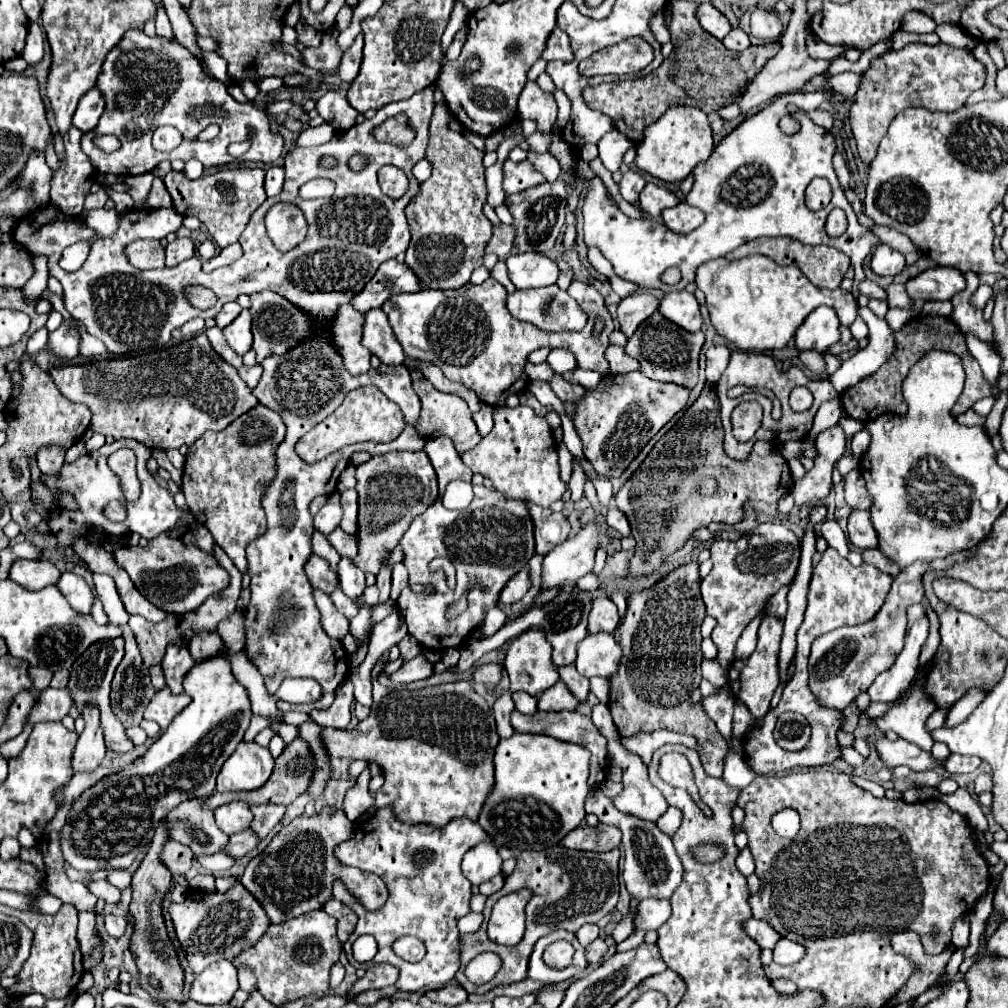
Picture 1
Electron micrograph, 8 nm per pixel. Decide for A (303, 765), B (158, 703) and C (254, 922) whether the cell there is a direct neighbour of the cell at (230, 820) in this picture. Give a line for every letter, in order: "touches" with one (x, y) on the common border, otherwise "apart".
A: touches (232, 802)
B: apart
C: apart

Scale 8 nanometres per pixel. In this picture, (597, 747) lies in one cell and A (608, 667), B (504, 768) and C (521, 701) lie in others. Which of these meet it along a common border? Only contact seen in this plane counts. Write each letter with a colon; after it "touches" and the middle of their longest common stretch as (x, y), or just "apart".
A: apart
B: touches (567, 742)
C: touches (526, 714)

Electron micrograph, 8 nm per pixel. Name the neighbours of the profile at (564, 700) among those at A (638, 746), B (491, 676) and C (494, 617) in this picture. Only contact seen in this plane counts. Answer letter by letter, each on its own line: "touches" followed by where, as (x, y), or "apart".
A: apart
B: apart
C: apart

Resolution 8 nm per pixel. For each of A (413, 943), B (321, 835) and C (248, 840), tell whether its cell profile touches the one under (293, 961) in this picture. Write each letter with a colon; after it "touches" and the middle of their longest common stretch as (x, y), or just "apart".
A: apart
B: touches (297, 916)
C: apart

